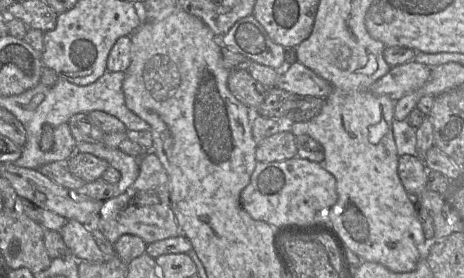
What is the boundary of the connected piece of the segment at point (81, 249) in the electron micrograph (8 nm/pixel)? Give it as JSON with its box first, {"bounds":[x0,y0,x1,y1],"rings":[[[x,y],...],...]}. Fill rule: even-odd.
{"bounds":[59,219,105,262],"rings":[[[74,219],[67,220],[59,233],[78,261],[105,262],[104,253],[97,245],[92,232],[84,224]]]}

